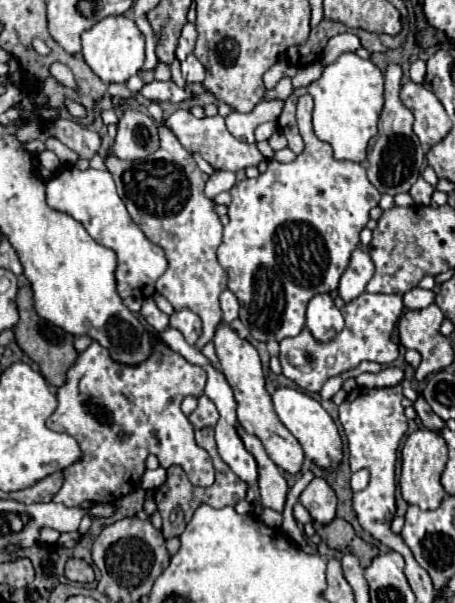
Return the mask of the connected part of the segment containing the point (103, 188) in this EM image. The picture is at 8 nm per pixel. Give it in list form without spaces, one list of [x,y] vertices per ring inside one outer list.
[[[63,166],[59,172],[45,184],[47,204],[55,210],[61,210],[75,220],[79,220],[89,236],[117,254],[117,292],[121,298],[141,296],[149,298],[155,292],[157,278],[167,270],[167,258],[159,246],[155,246],[141,228],[131,220],[123,200],[115,190],[115,182],[109,172],[87,168],[85,172],[75,166]]]

